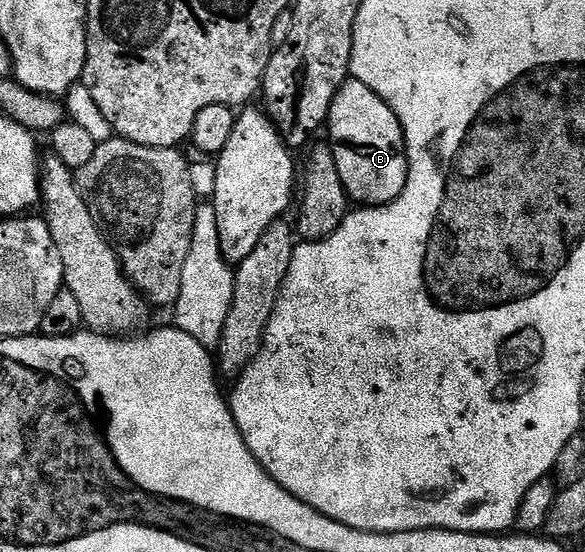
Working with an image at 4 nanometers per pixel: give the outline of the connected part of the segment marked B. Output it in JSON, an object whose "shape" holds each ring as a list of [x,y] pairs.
{"shape":[[[348,77],[347,81],[341,84],[333,100],[326,129],[331,130],[329,141],[333,148],[333,157],[337,159],[337,172],[341,172],[341,184],[345,184],[347,195],[352,203],[362,204],[367,208],[385,206],[397,200],[397,196],[401,196],[401,192],[407,186],[407,145],[403,139],[403,129],[393,108],[389,108],[389,104],[381,100],[377,92],[365,88],[361,80]]]}

